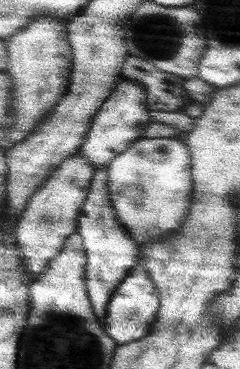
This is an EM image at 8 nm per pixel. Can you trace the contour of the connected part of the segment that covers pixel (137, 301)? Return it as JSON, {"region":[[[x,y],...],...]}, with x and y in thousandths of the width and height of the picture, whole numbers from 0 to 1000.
{"region":[[[571,732],[563,743],[546,743],[546,753],[529,753],[529,764],[517,762],[479,783],[454,824],[463,835],[446,837],[442,862],[429,867],[442,902],[475,916],[479,927],[529,932],[529,927],[613,911],[613,894],[646,873],[646,851],[663,835],[663,797],[646,775],[650,770],[621,759],[621,740]]]}

